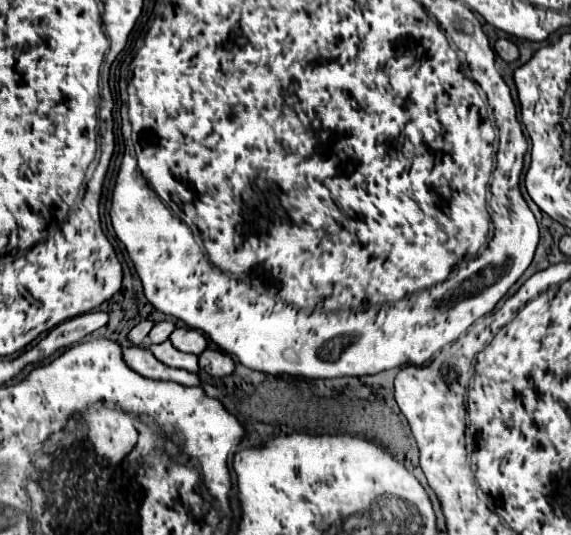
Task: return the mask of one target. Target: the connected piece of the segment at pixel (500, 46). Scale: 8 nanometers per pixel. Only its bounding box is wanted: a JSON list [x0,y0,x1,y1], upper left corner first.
[495,39,519,63]

